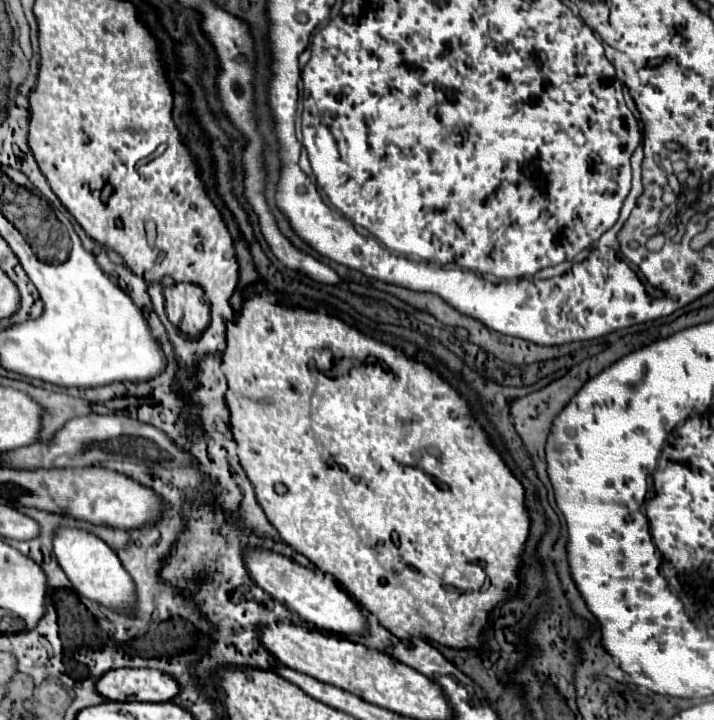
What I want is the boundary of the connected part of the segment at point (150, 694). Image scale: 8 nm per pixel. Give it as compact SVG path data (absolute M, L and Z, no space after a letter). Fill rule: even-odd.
M116 669L96 683L110 701L172 701L180 693L176 677L156 669Z

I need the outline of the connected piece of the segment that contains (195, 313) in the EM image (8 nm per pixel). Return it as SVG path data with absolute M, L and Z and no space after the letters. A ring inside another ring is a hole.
M176 283L164 287L168 319L188 337L196 337L210 321L210 301L206 291L194 283Z

